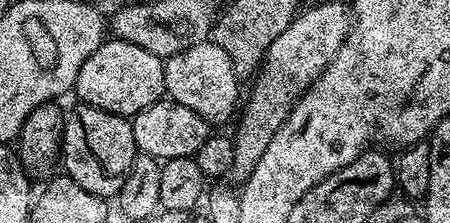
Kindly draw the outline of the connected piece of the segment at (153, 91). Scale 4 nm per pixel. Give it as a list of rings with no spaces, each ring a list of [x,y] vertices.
[[[105,40],[98,51],[94,51],[94,55],[82,63],[82,71],[78,71],[76,80],[75,96],[80,96],[79,100],[83,104],[131,119],[165,96],[164,64],[161,58],[150,55],[150,51],[142,51],[142,47],[134,43]]]

